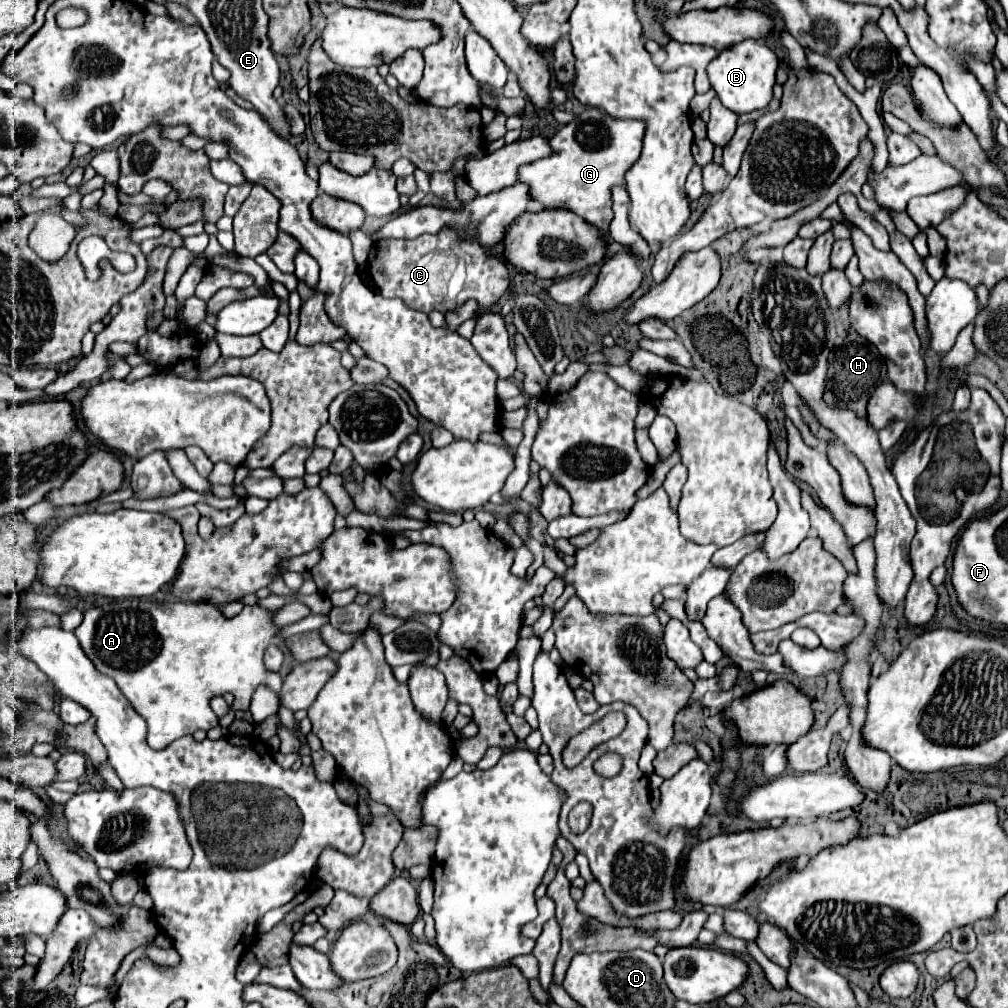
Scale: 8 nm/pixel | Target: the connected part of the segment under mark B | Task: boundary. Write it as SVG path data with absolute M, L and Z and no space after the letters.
M744 40L744 42L740 42L740 44L734 44L734 46L722 50L722 52L718 54L718 58L708 64L708 78L710 78L712 88L714 88L716 94L718 94L720 102L722 102L726 108L730 108L730 110L736 112L736 114L748 114L748 112L766 108L766 106L770 104L770 100L774 98L772 88L774 88L774 84L776 84L776 70L778 70L778 68L780 68L780 60L778 60L778 56L774 54L772 48L768 48L766 44L758 44L758 40Z

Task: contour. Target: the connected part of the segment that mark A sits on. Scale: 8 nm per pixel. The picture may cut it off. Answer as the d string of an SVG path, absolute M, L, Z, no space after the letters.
M108 600L86 610L84 622L74 630L76 638L82 642L82 650L94 662L94 666L102 674L114 678L134 710L148 722L148 744L154 750L168 746L180 736L216 726L218 718L210 708L212 696L222 696L224 692L242 692L242 696L246 696L248 710L254 688L264 684L280 698L282 676L280 672L266 670L262 660L266 646L282 644L282 638L276 638L276 632L278 628L272 624L272 612L260 606L244 606L238 616L226 620L212 604L150 600Z

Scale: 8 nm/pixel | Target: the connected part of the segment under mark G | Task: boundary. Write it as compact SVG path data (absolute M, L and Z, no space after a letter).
M588 108L574 118L574 122L566 124L554 138L550 138L550 146L556 150L552 158L542 158L534 164L526 164L520 168L520 182L530 186L532 198L540 200L546 208L566 208L594 224L606 234L606 224L612 220L610 216L610 192L614 186L624 184L624 174L638 160L642 150L642 136L646 134L646 124L642 120L614 120L606 116L600 108Z

